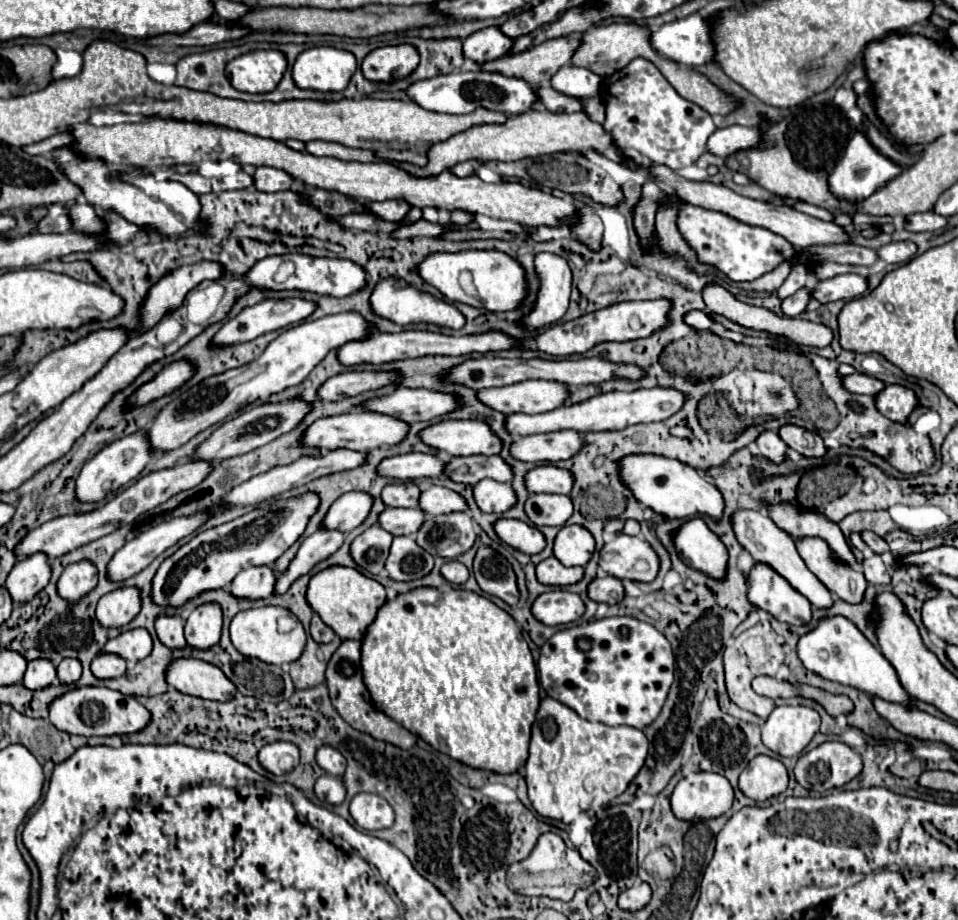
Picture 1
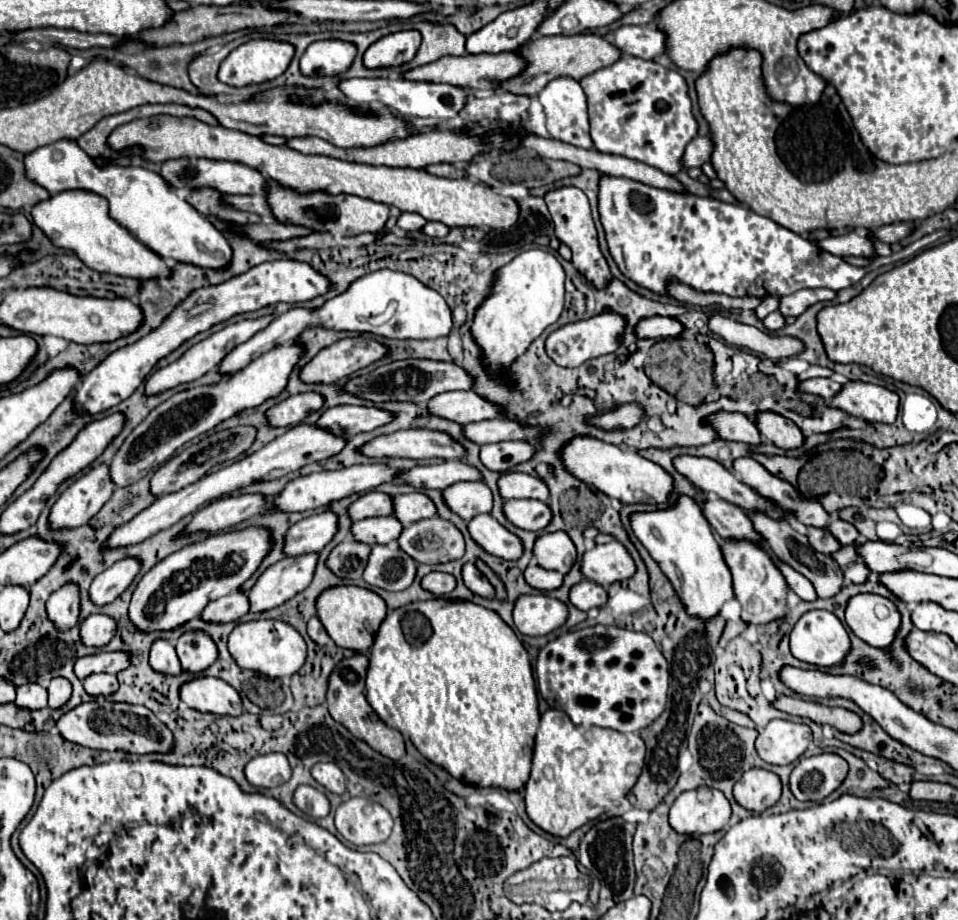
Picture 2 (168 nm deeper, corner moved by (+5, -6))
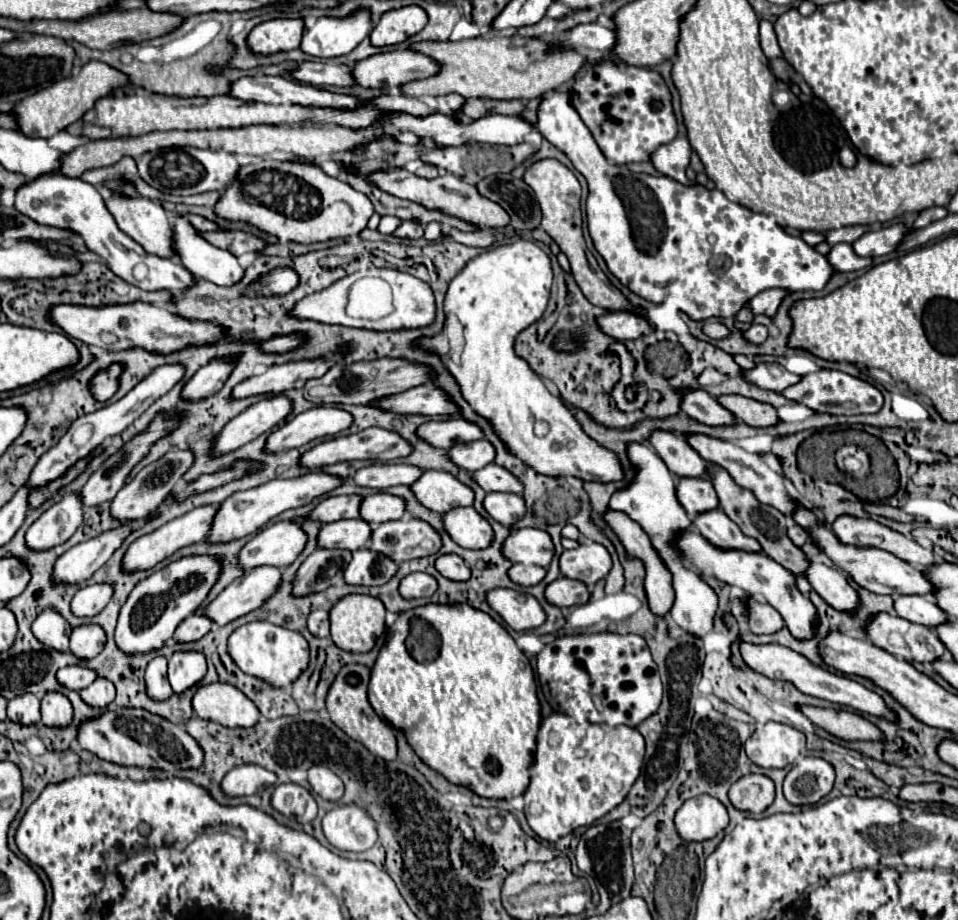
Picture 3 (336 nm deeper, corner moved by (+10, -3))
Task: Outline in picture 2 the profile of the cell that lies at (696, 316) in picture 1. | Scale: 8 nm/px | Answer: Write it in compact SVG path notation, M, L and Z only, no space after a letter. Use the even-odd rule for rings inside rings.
M653 316L641 320L635 328L635 334L639 334L639 338L671 338L671 336L679 336L683 328L685 326L677 318Z

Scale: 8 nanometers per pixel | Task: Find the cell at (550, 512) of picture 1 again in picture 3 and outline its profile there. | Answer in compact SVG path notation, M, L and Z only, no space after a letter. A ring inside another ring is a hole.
M496 491L486 493L482 505L494 521L498 521L506 527L514 525L526 513L524 499L520 495L514 495L514 493L496 493Z

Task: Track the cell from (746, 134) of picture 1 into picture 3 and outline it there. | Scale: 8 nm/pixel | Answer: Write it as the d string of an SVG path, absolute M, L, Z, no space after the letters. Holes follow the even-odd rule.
M676 137L674 141L670 141L668 145L658 147L652 155L650 155L650 163L656 167L656 171L660 171L662 175L676 179L676 181L686 185L694 183L686 179L684 171L690 163L690 143L686 137Z

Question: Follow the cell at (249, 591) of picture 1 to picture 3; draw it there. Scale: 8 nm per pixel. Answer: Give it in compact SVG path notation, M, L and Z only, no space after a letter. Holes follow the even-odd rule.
M198 609L198 611L194 611L194 615L186 617L186 619L176 627L172 639L174 639L176 643L192 643L192 641L198 641L198 639L202 639L202 637L208 633L210 625L212 625L210 619L206 619L206 617L202 615L202 609Z

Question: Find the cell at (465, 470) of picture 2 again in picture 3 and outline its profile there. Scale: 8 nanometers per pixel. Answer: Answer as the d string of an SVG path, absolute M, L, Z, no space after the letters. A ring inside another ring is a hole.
M380 463L380 465L370 465L364 469L358 469L352 475L352 481L360 487L370 487L370 489L386 489L392 485L410 485L414 479L418 479L422 471L412 465L400 465L400 463Z

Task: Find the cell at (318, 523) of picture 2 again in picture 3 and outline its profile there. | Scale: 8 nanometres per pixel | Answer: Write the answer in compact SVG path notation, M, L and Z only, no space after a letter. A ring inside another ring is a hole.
M280 521L264 527L256 537L252 537L238 553L238 565L242 569L252 569L258 565L286 567L290 565L306 545L306 533L300 523Z

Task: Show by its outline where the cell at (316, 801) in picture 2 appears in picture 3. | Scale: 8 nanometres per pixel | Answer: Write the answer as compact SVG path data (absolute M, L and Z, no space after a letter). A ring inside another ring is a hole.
M296 783L278 785L272 793L272 807L288 819L294 817L298 823L308 823L316 817L316 801Z

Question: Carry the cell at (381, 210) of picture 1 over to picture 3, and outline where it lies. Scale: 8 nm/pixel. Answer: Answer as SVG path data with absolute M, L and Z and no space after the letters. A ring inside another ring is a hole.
M268 159L240 167L234 183L230 183L218 197L214 213L226 221L254 225L276 239L308 245L358 235L374 213L374 207L364 193L326 175L316 165Z

